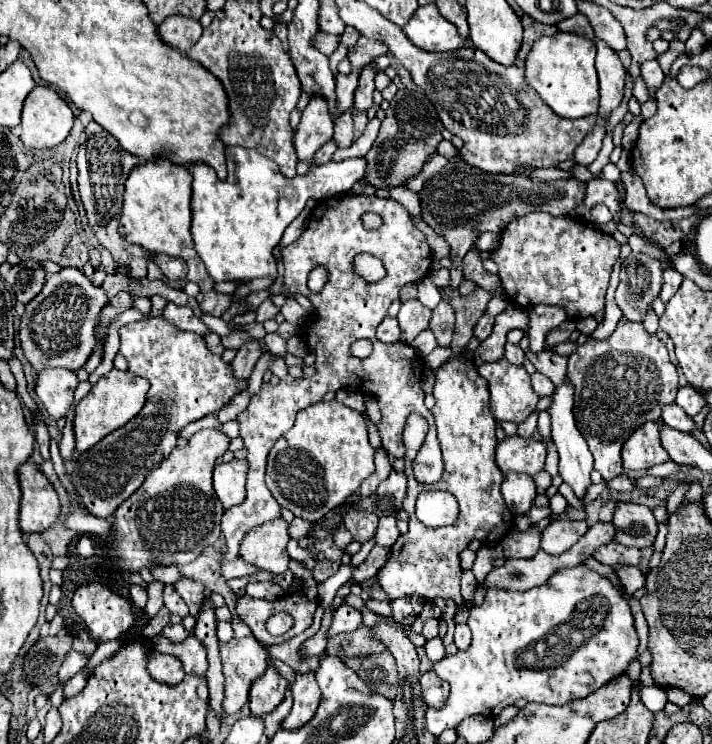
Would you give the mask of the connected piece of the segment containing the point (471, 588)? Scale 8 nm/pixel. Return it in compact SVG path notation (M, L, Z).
M463 570L461 576L461 594L464 601L470 601L476 590L476 579L471 579L471 570Z

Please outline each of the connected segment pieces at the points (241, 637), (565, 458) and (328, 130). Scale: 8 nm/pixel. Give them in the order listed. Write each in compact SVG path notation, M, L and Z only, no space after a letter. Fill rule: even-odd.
M234 619L232 627L234 627L234 639L230 643L220 645L224 677L226 677L226 683L224 683L226 685L226 699L224 699L226 715L232 715L242 709L242 705L248 701L252 681L260 679L264 675L264 671L268 669L268 651L264 645L260 645L260 641L256 641L256 637L248 629L248 625L244 625L244 621L240 621L240 619Z
M566 379L562 383L562 387L558 387L554 391L554 403L550 405L548 413L552 415L552 441L554 441L554 445L558 449L558 455L560 455L560 477L564 479L564 483L568 483L572 487L574 495L582 501L586 497L588 487L592 485L590 473L594 471L594 461L592 461L592 453L588 451L588 445L586 445L584 437L576 429L574 415L572 415L572 405L574 405L572 397L574 397L574 387Z
M310 97L310 103L302 111L300 125L294 133L294 147L298 159L310 161L314 153L334 135L334 123L328 113L324 97Z

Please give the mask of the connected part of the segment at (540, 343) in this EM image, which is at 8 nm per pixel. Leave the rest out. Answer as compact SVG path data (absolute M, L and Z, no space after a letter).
M536 305L530 307L528 311L528 337L530 337L530 349L534 353L544 349L544 339L548 331L556 329L562 321L566 321L566 313L558 307L546 307L546 305Z

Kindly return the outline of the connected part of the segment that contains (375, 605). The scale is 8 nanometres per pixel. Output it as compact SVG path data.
M369 599L368 601L366 601L365 605L369 610L373 611L374 613L385 617L393 617L392 608L389 602Z

